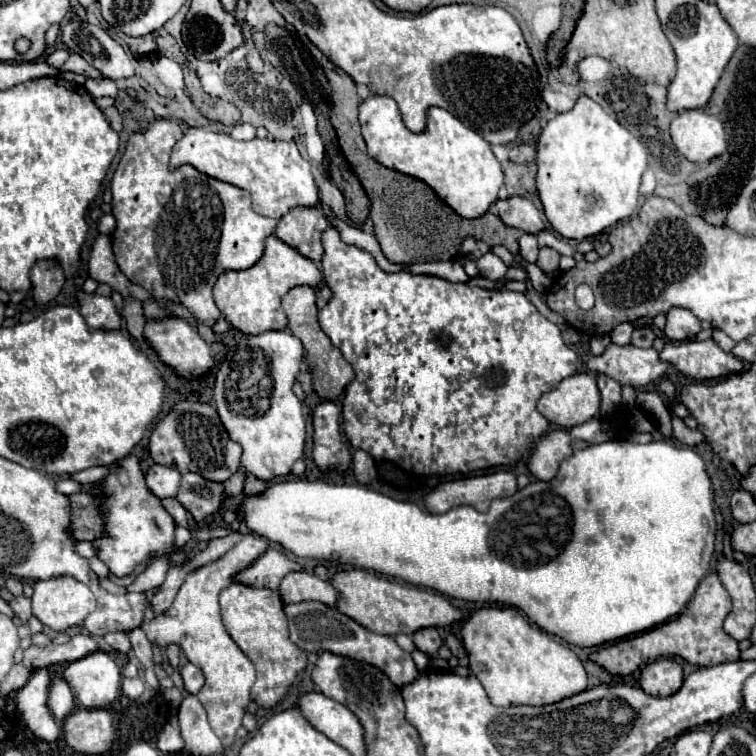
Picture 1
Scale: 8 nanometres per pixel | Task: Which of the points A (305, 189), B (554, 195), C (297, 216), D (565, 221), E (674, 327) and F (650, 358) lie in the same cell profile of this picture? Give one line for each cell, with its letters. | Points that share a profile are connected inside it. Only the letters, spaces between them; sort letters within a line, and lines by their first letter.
A
B D
C
E
F

